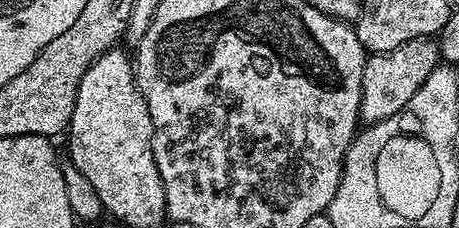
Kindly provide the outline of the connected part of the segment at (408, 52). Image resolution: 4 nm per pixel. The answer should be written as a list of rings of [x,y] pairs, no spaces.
[[[434,38],[408,40],[408,44],[400,44],[400,48],[392,48],[392,52],[369,55],[364,64],[359,119],[363,123],[373,124],[388,120],[388,116],[396,116],[396,112],[403,110],[408,100],[416,96],[420,84],[424,84],[424,80],[432,76],[438,65],[440,65],[440,55],[438,43]]]

